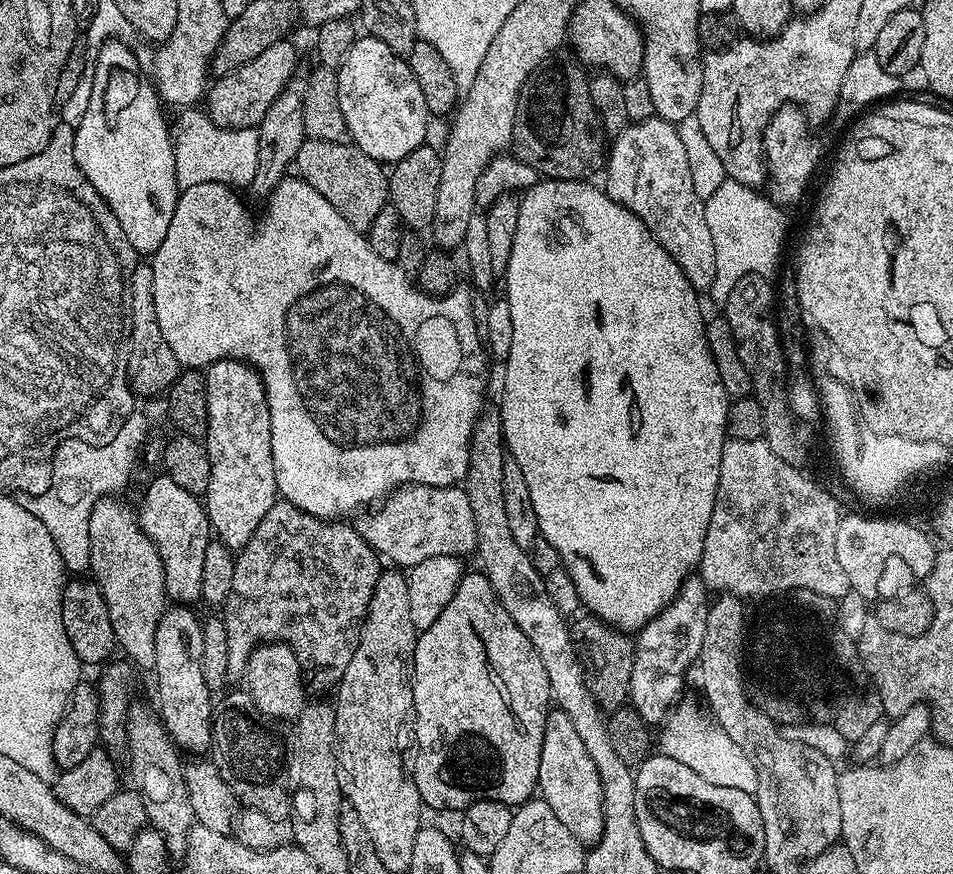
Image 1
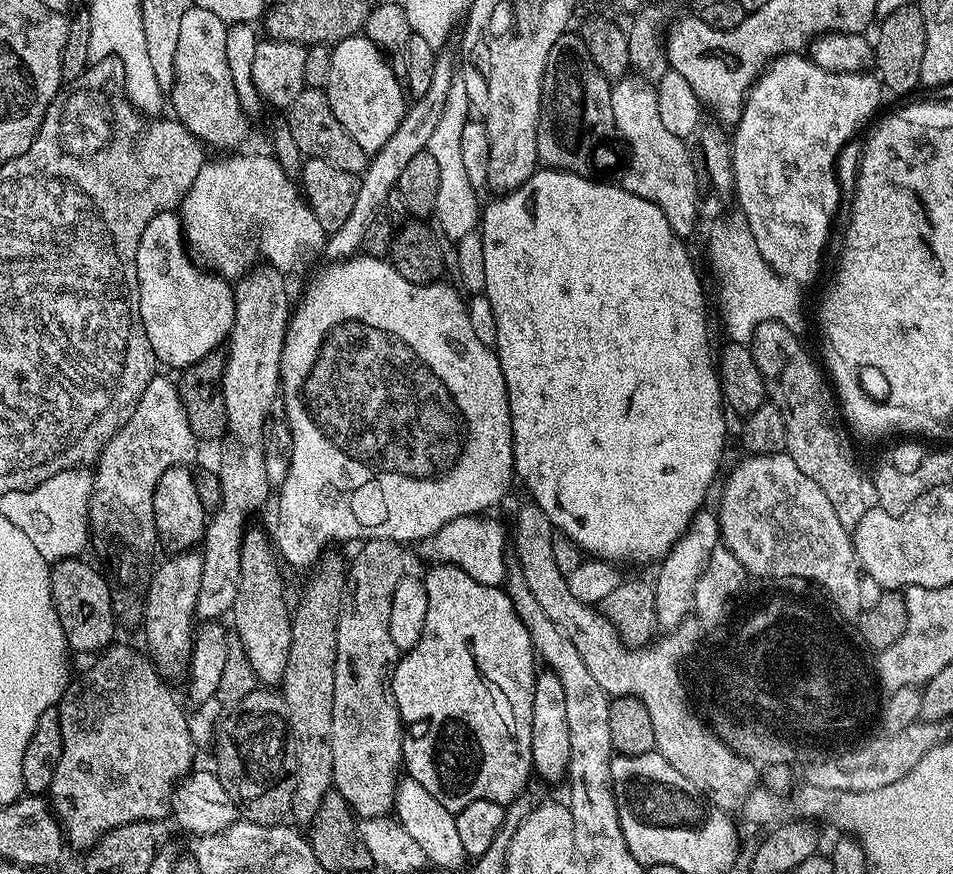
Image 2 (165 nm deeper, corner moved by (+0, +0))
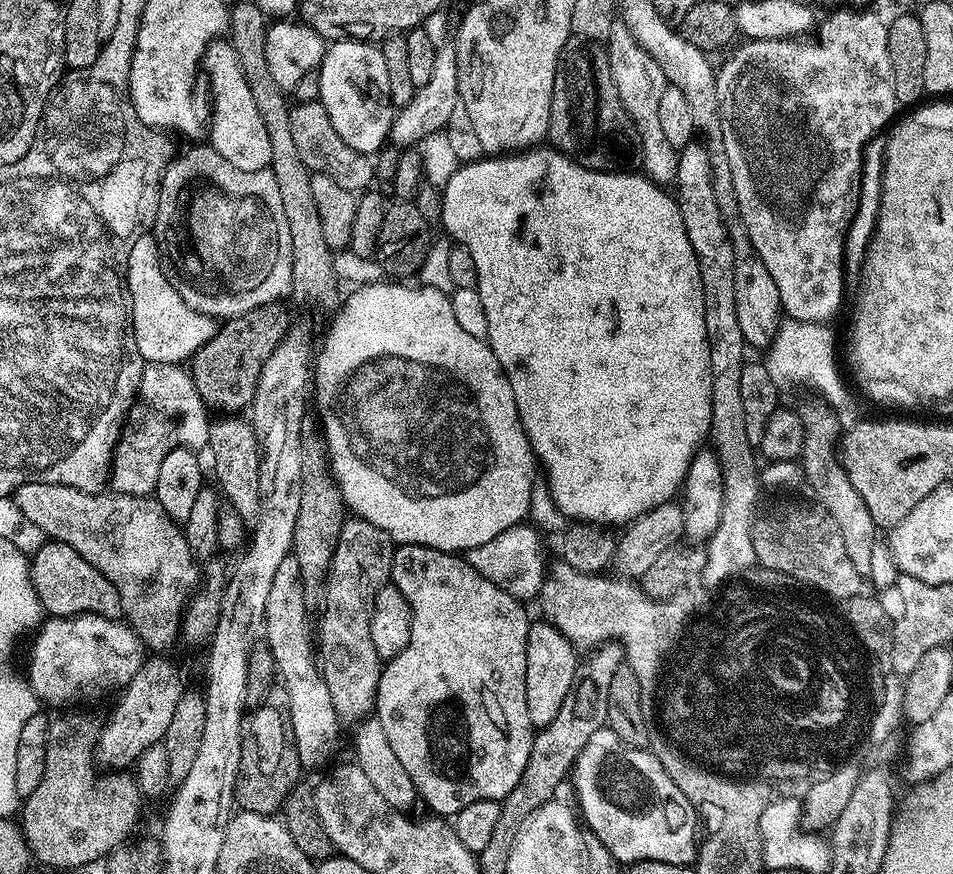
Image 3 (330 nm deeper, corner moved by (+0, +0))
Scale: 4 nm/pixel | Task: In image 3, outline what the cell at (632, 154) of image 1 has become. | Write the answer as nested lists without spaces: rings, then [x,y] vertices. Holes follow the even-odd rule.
[[[613,23],[606,41],[610,74],[614,78],[614,86],[618,86],[618,98],[622,98],[622,106],[630,114],[640,139],[640,164],[643,175],[661,186],[668,186],[676,179],[680,157],[678,150],[666,142],[666,134],[658,119],[658,105],[662,99],[662,90],[666,81],[658,62],[646,54],[643,46],[636,41],[634,34],[628,29],[627,23]]]

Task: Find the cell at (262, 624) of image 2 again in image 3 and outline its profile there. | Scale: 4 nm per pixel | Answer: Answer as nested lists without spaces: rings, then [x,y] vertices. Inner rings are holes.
[[[224,414],[220,418],[221,420],[213,419],[208,426],[207,451],[212,452],[212,464],[216,467],[215,483],[223,499],[232,504],[238,514],[255,518],[260,512],[260,447],[256,441],[256,432],[251,423],[239,415]]]

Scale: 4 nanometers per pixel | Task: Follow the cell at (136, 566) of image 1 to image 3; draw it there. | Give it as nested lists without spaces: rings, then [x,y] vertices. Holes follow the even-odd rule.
[[[148,364],[140,379],[136,401],[132,403],[132,409],[124,420],[124,428],[120,431],[112,455],[111,491],[155,493],[158,469],[166,454],[175,448],[207,449],[209,423],[209,409],[198,394],[187,367],[178,364]]]

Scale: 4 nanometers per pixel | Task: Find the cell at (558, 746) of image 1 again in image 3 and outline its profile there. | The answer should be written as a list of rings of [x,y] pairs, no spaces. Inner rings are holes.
[[[529,623],[526,634],[526,710],[536,730],[554,722],[554,714],[566,702],[566,694],[570,694],[578,675],[577,649],[553,624],[539,623]]]

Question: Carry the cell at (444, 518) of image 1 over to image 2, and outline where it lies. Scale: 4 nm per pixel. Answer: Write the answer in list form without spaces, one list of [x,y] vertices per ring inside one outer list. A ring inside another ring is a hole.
[[[481,514],[454,518],[454,522],[446,522],[433,536],[419,541],[418,548],[432,564],[454,564],[470,574],[474,582],[482,582],[482,586],[501,587],[510,571],[510,536],[506,528],[504,532],[503,526],[490,517]]]

